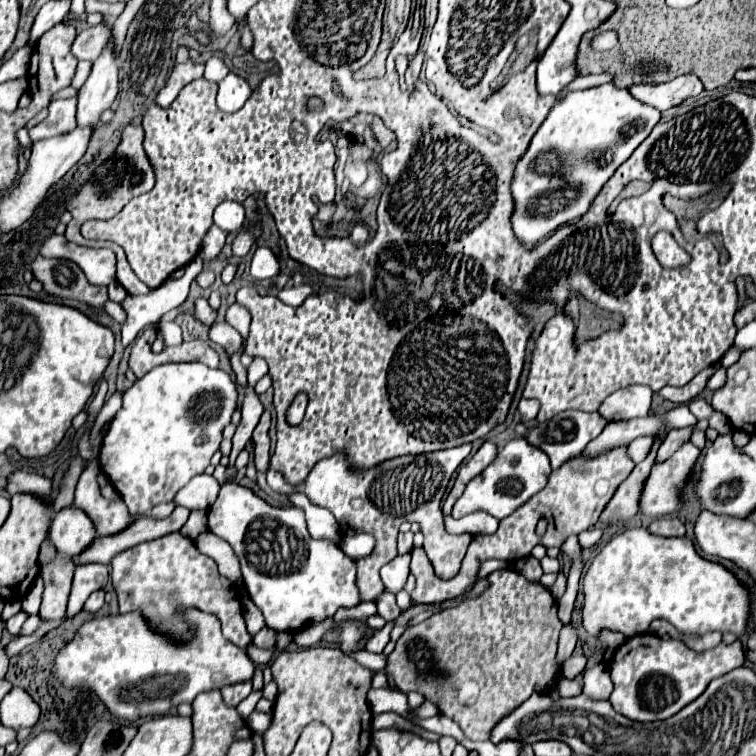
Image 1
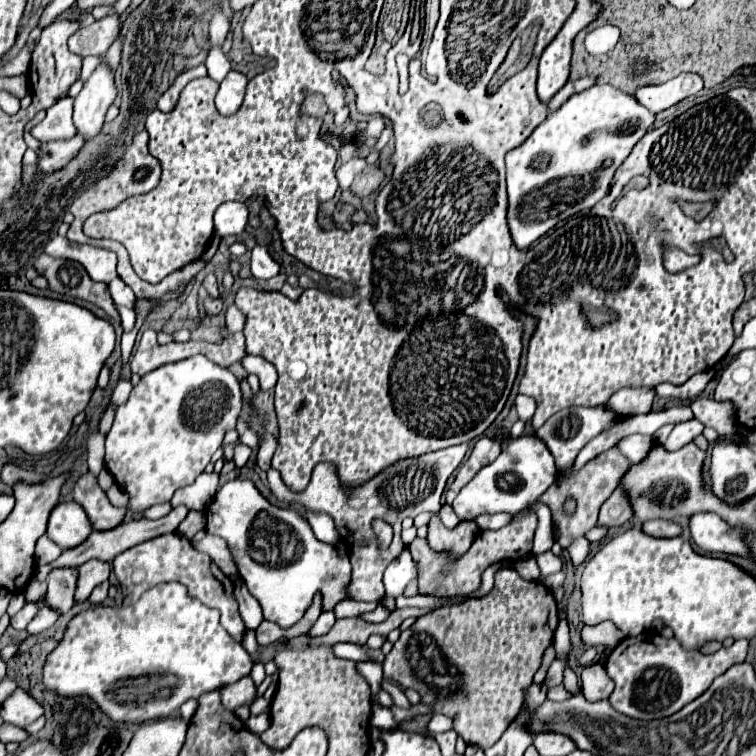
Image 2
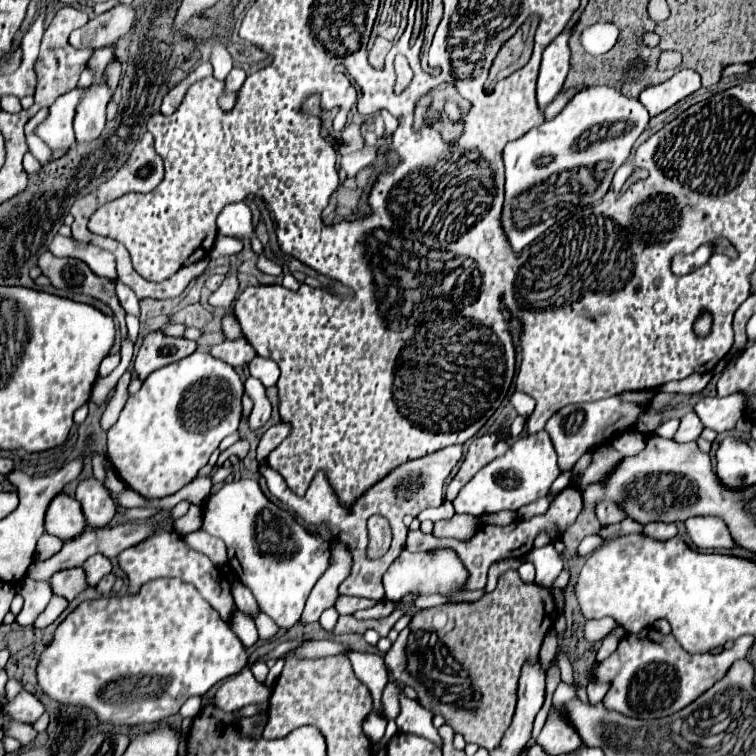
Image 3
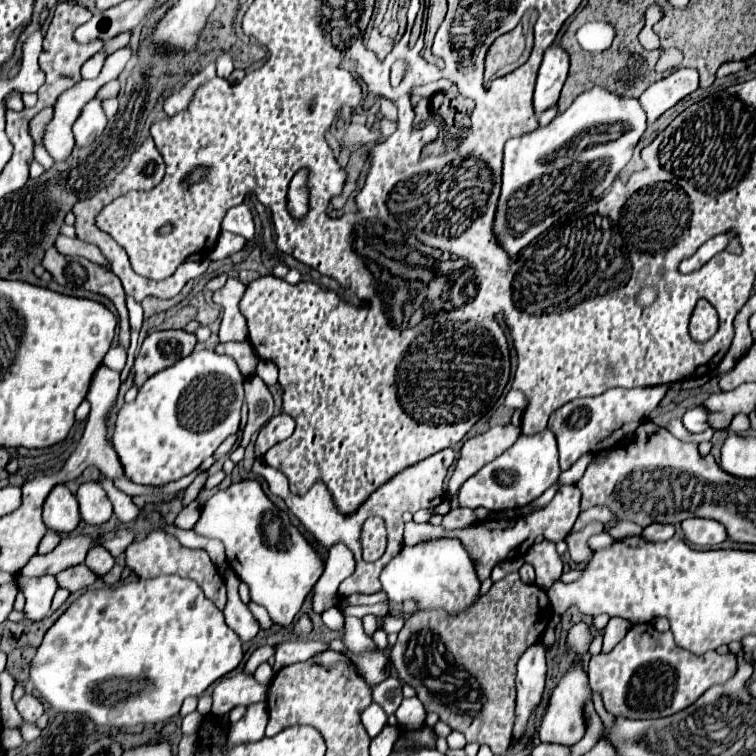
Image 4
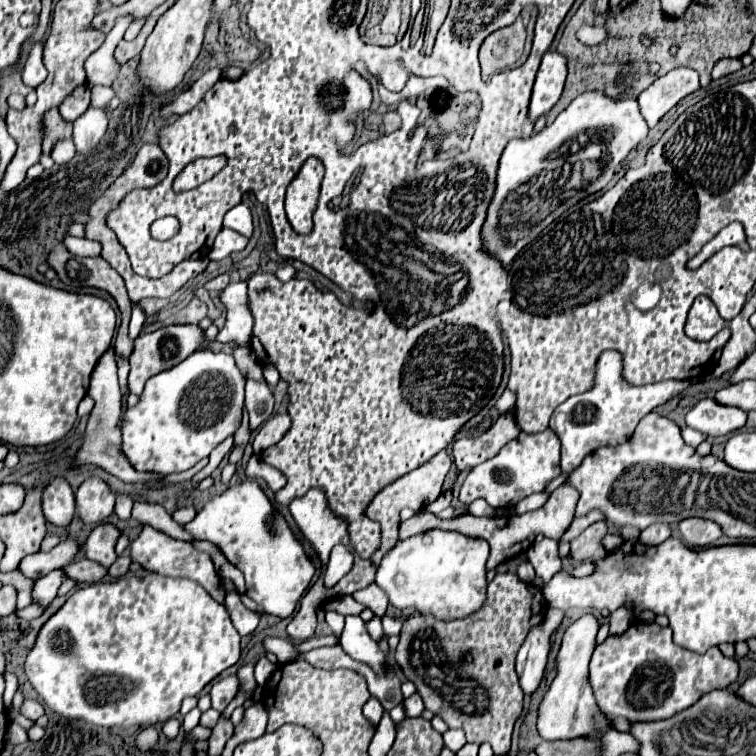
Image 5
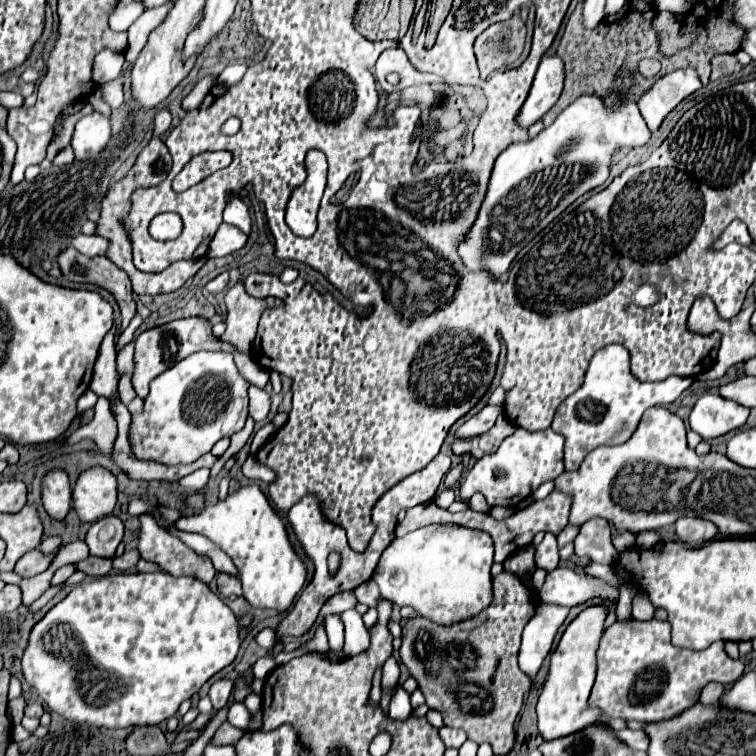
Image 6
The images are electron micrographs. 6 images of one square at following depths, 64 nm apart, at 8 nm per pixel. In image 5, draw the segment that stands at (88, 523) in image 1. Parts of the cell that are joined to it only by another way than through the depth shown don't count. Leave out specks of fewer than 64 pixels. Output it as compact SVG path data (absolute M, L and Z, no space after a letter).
M54 478L46 486L46 492L42 494L42 510L50 524L58 528L70 526L74 518L76 502L74 502L74 492L64 478Z

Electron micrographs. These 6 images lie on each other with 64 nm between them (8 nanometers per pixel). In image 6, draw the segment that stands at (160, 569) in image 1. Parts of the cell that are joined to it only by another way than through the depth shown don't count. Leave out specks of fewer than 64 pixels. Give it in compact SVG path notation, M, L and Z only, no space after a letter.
M142 516L142 532L138 536L138 554L146 562L158 564L172 576L192 576L210 584L216 570L208 556L196 554L178 536L168 534L152 516Z

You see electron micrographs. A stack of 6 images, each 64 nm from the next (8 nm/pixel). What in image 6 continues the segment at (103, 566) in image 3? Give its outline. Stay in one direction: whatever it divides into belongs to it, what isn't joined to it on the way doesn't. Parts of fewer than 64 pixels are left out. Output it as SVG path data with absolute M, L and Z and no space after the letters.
M106 516L96 520L86 534L90 556L114 558L116 548L122 542L122 536L124 536L124 524L120 522L120 518Z

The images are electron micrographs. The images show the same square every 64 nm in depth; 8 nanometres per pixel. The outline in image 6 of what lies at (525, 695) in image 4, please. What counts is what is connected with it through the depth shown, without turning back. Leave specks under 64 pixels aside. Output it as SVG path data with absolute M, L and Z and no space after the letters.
M540 602L534 618L526 624L518 654L518 666L530 678L530 682L534 682L544 658L550 652L556 630L562 626L566 616L568 610L564 606Z

